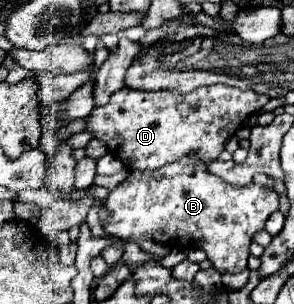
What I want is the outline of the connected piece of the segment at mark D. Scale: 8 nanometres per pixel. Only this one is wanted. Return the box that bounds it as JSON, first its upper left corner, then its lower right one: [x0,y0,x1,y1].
[86,86,270,170]

